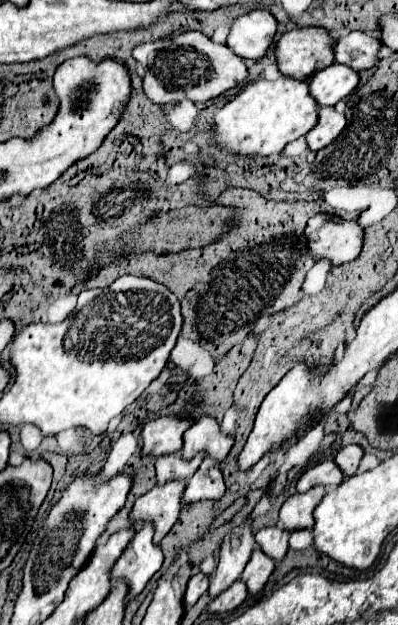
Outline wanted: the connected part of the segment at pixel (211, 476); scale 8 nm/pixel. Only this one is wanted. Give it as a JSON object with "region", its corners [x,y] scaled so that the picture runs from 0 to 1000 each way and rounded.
{"region":[[[515,731],[505,747],[480,766],[470,766],[470,782],[460,789],[460,805],[490,805],[505,798],[550,798],[565,789],[565,773],[550,754],[550,741]]]}

